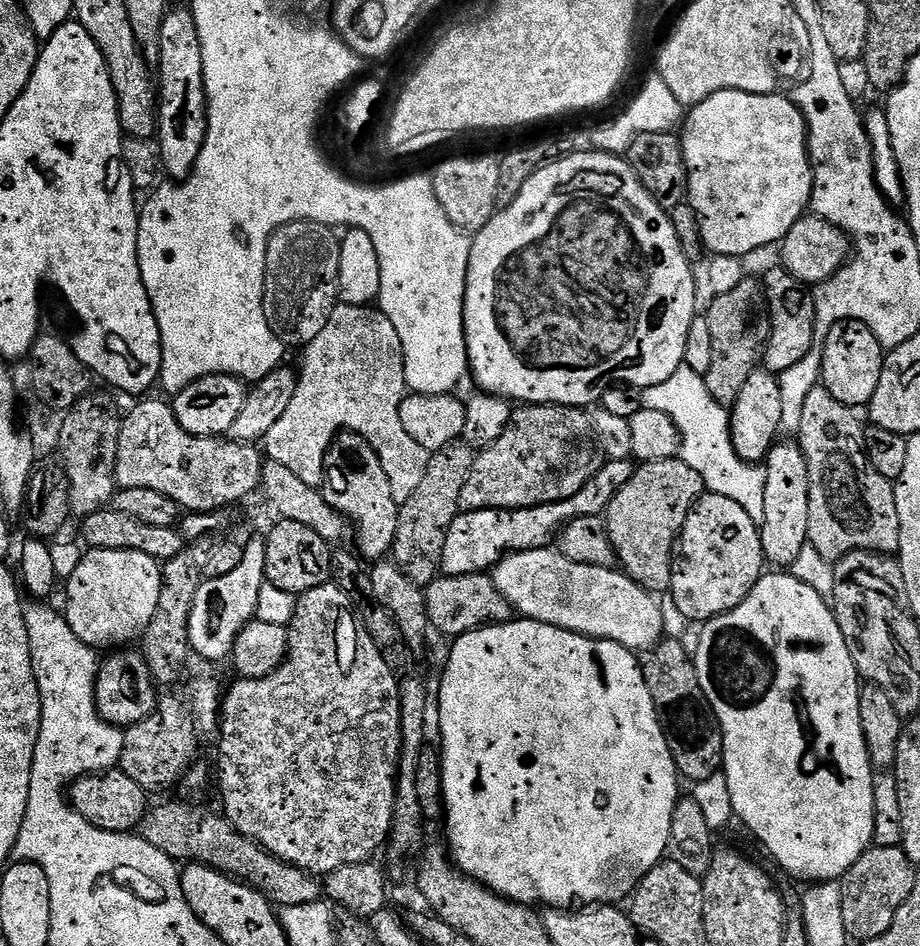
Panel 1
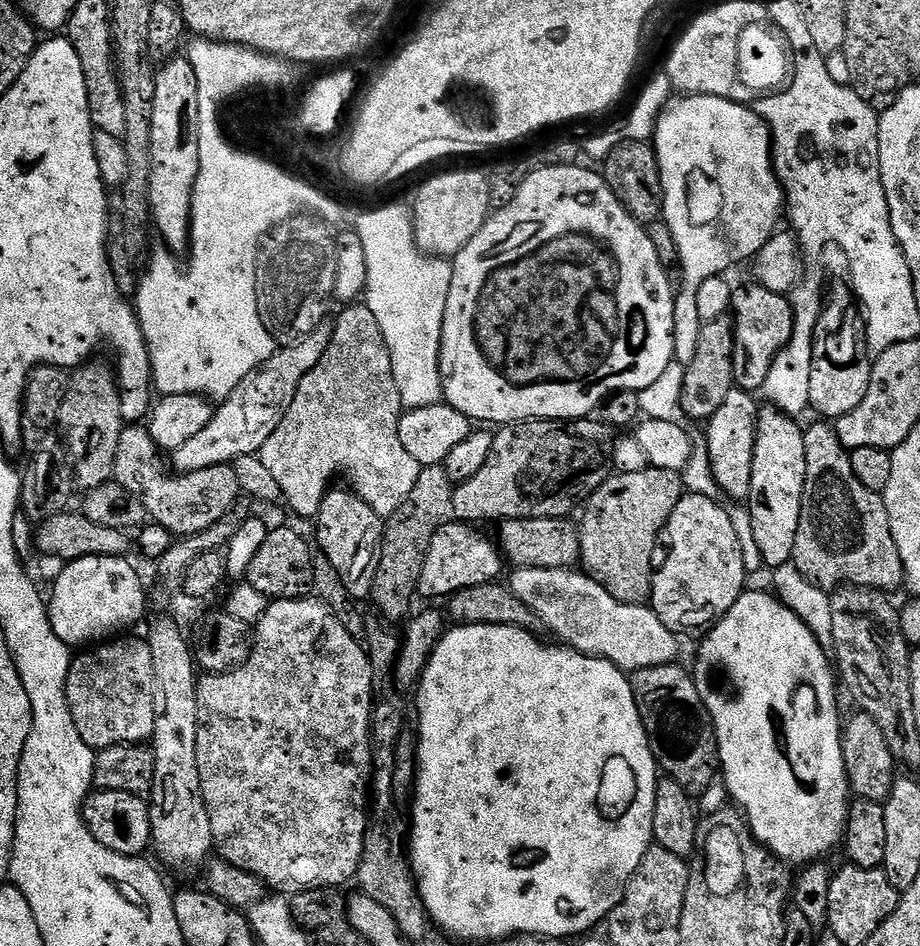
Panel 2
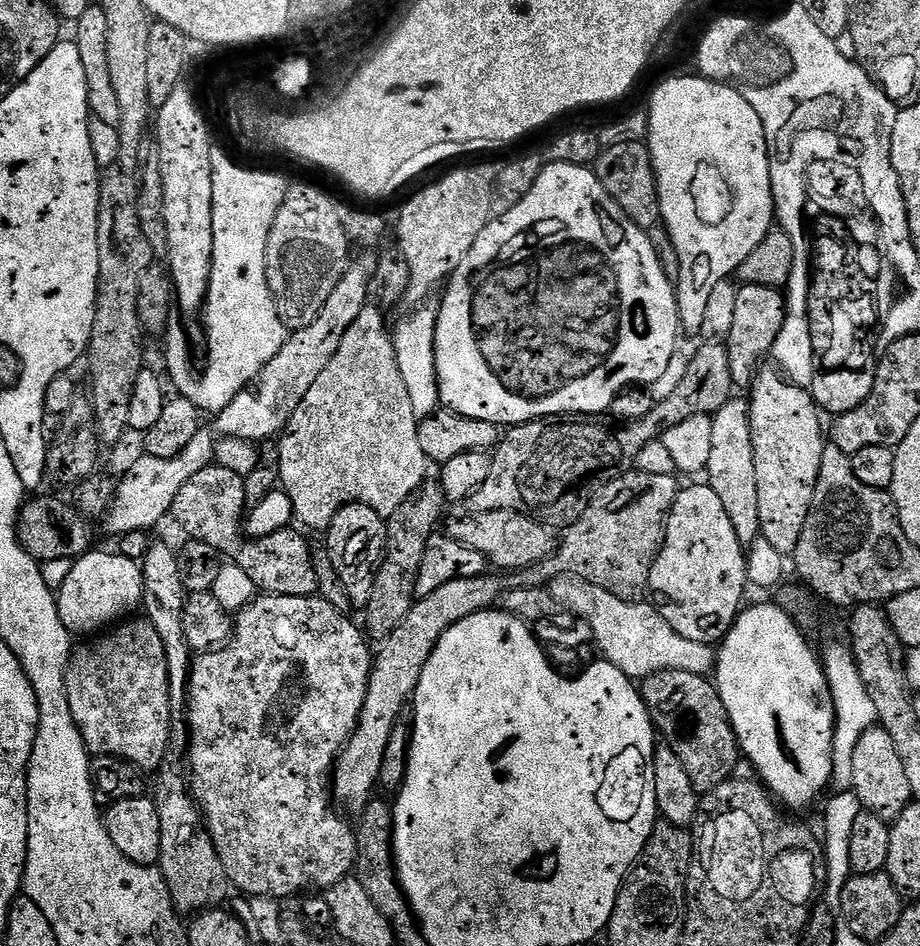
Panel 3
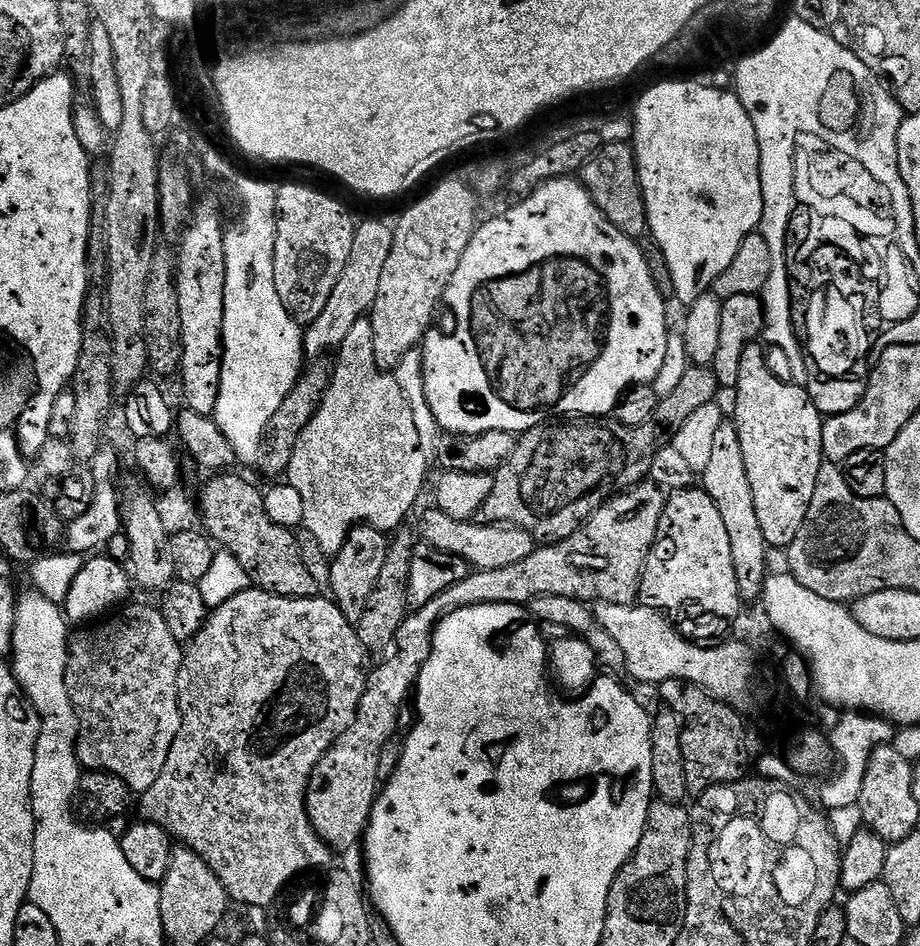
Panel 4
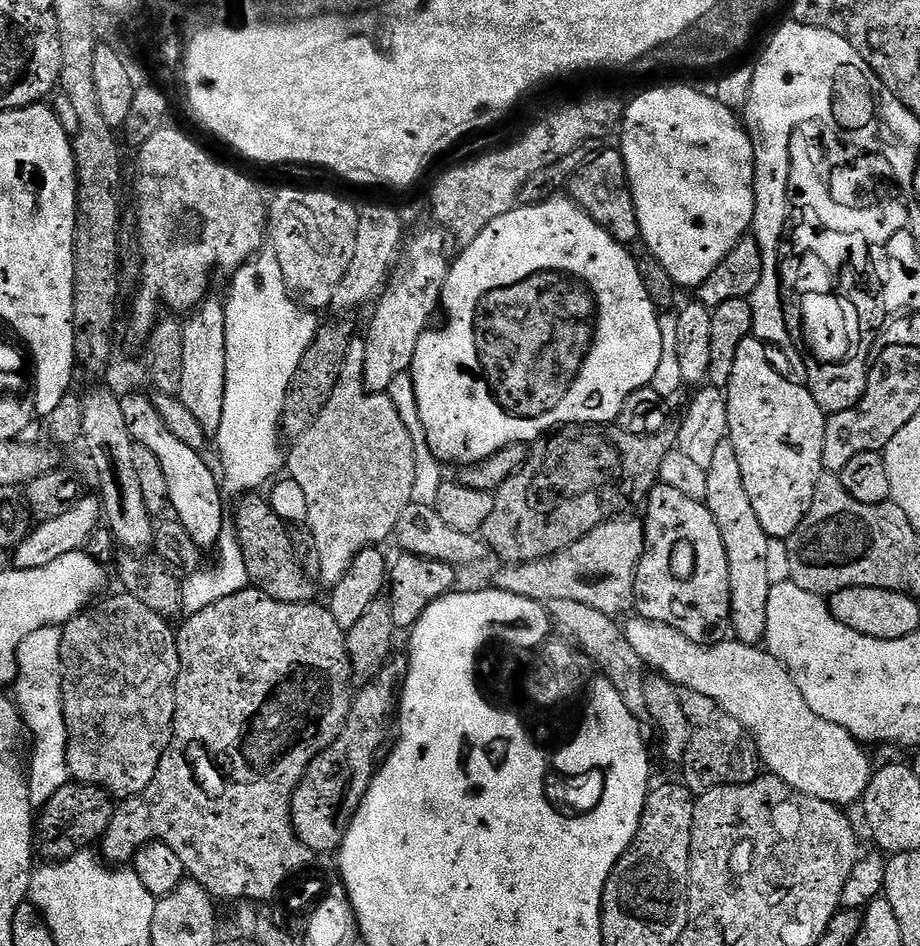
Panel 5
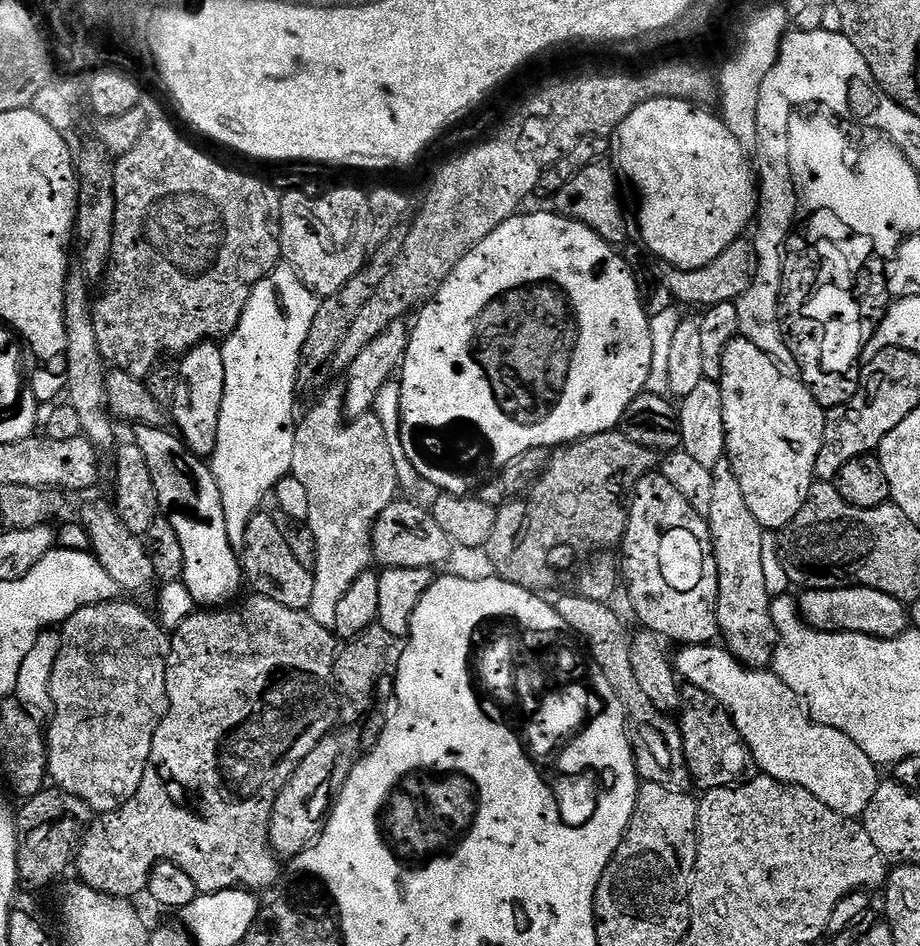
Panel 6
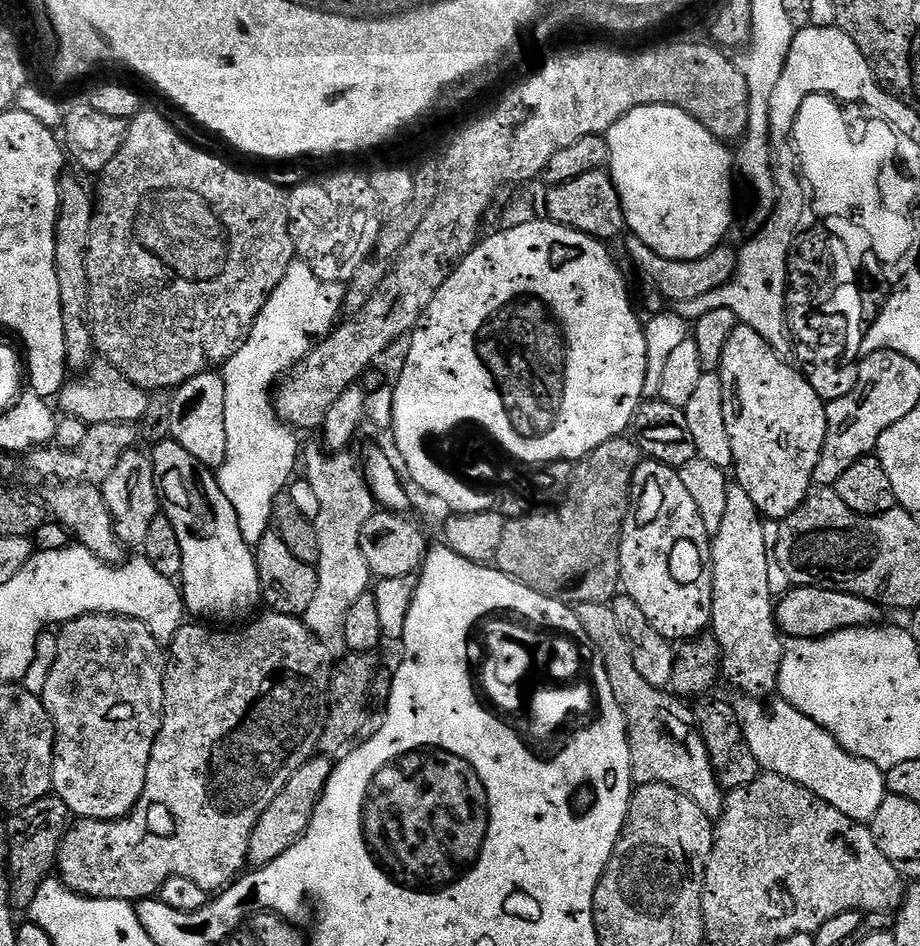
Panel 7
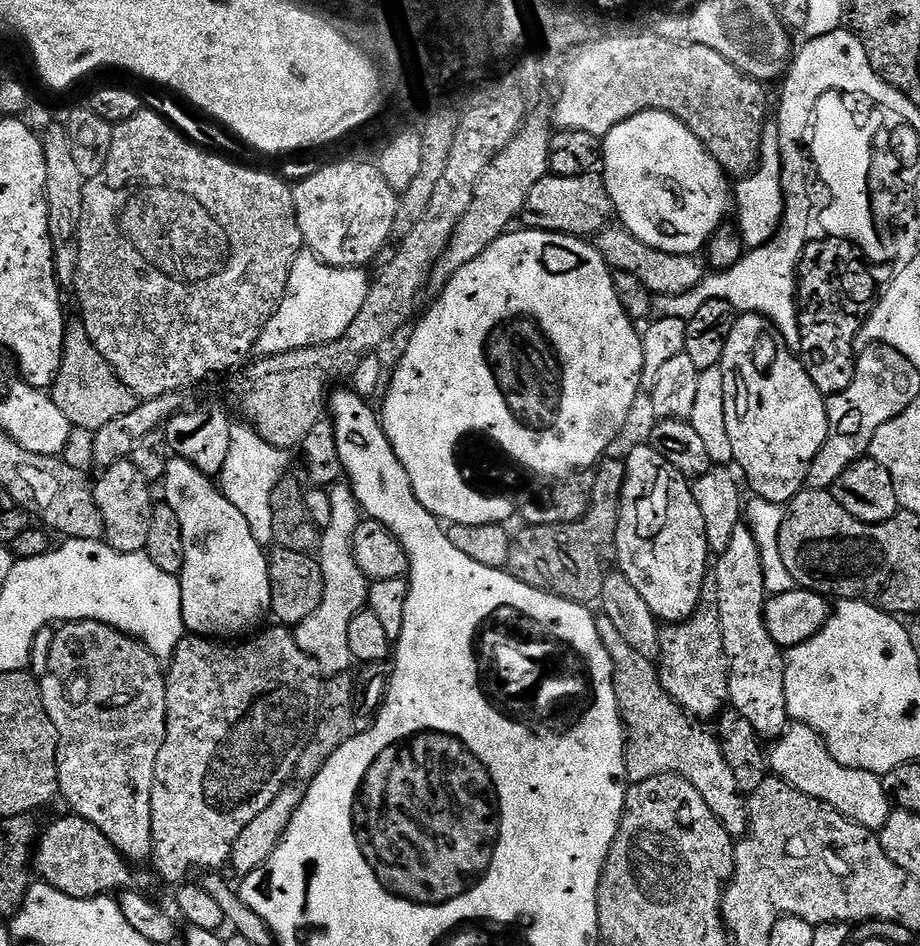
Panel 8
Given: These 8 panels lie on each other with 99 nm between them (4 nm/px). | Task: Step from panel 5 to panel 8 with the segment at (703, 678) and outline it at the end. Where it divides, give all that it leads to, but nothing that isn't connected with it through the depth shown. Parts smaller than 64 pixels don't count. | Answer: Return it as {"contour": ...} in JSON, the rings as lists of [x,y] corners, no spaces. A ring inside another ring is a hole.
{"contour":[[[793,723],[785,728],[784,735],[779,737],[771,748],[770,768],[775,775],[790,786],[802,790],[802,794],[826,802],[831,808],[853,820],[855,824],[878,830],[894,811],[894,805],[884,789],[884,781],[877,773],[854,770],[850,766],[839,764],[828,753],[823,740],[804,724]]]}

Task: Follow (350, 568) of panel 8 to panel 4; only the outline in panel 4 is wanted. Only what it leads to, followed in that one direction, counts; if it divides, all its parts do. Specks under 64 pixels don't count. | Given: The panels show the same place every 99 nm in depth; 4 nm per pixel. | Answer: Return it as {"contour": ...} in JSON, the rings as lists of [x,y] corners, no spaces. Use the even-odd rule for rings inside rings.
{"contour":[[[365,318],[354,324],[334,359],[332,381],[313,420],[298,439],[286,473],[287,483],[292,484],[298,494],[302,494],[306,509],[303,527],[314,534],[314,538],[318,538],[318,546],[322,546],[330,558],[342,550],[352,529],[362,524],[368,524],[385,534],[395,533],[407,521],[404,519],[411,514],[412,507],[419,502],[424,483],[428,480],[430,464],[430,458],[420,448],[410,405],[406,403],[395,375],[380,368],[374,357],[371,319]]]}

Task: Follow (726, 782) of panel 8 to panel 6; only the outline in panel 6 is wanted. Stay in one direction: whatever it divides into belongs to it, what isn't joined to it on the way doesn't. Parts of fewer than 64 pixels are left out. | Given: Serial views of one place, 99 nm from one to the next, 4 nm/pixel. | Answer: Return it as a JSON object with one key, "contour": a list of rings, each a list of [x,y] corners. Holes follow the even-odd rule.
{"contour":[[[579,594],[564,596],[560,601],[555,601],[554,606],[558,614],[562,614],[562,618],[570,622],[572,629],[588,643],[588,650],[594,654],[598,666],[602,666],[602,674],[606,674],[606,682],[614,686],[614,694],[618,694],[624,704],[630,725],[632,754],[636,758],[636,775],[650,784],[687,789],[690,773],[684,757],[684,738],[680,735],[679,723],[671,715],[658,710],[658,706],[654,706],[654,702],[642,694],[642,686],[638,686],[638,678],[634,678],[630,632],[624,629],[619,614],[612,606],[594,602],[594,598]]]}

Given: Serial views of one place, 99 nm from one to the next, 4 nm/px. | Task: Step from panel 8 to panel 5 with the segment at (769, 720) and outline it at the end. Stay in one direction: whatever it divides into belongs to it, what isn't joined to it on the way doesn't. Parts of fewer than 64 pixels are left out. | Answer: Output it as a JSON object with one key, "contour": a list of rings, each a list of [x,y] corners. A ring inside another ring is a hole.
{"contour":[[[724,439],[718,446],[707,474],[703,503],[707,504],[710,514],[714,514],[714,522],[718,522],[722,534],[722,546],[726,546],[726,562],[730,570],[731,631],[740,643],[759,645],[766,634],[766,598],[770,598],[774,583],[774,576],[768,573],[770,538],[754,515],[746,486],[742,486],[742,470],[738,470],[738,454],[734,454],[731,440]]]}

